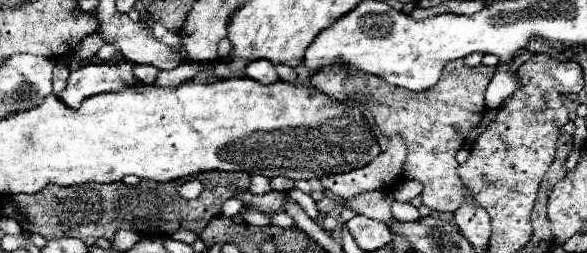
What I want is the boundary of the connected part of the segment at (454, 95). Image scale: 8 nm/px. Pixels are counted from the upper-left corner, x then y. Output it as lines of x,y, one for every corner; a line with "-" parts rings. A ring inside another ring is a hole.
451,60
443,68
441,80
425,90
411,92
379,80
379,76
367,76
351,68
331,68
311,76
311,86
325,92
329,98
347,104
363,104
375,116
385,136
403,134
407,140
405,176
423,182
423,204
437,212
455,212
463,200
463,184
457,176
455,154
463,146
467,134
479,124
485,114
485,90
493,78
493,66
465,66
465,62

